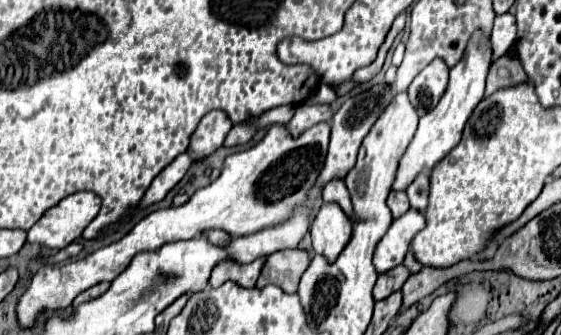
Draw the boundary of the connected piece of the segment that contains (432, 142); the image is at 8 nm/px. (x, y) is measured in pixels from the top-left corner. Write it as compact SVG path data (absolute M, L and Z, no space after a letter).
M480 29L470 37L466 49L464 49L464 57L460 59L460 63L456 63L456 67L450 69L450 81L448 81L448 89L444 91L442 99L438 101L438 105L428 111L428 115L420 117L418 123L418 131L414 135L414 139L410 141L406 153L400 159L398 165L398 173L396 173L396 181L392 185L392 189L404 191L408 183L412 183L412 179L420 173L420 171L432 171L432 167L448 155L450 149L454 149L460 143L462 137L462 129L470 117L470 113L474 111L474 107L480 103L480 99L484 97L484 89L486 89L486 77L488 77L488 69L492 65L492 43L490 37L480 33Z

